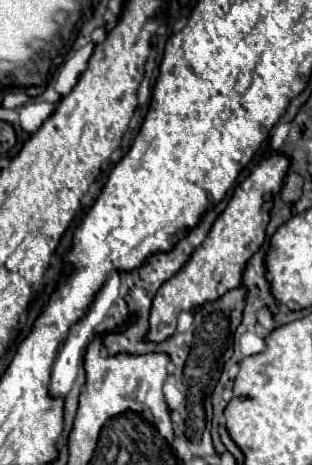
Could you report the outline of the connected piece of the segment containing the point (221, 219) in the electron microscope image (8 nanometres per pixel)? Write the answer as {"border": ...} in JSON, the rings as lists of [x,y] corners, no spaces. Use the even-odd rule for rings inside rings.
{"border":[[[271,152],[233,190],[229,204],[215,218],[209,236],[205,236],[205,240],[193,250],[193,256],[189,256],[189,264],[185,264],[181,272],[171,276],[159,288],[149,318],[151,322],[151,330],[147,336],[149,340],[161,342],[169,338],[175,332],[177,316],[181,310],[193,310],[201,306],[205,300],[215,300],[217,296],[223,296],[227,290],[241,286],[247,260],[263,246],[265,228],[269,224],[269,212],[273,208],[273,196],[281,190],[287,168],[289,160],[285,160],[281,152]]]}

